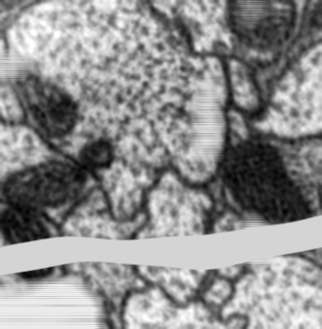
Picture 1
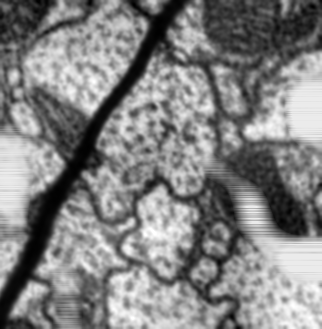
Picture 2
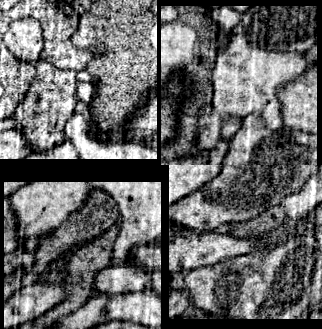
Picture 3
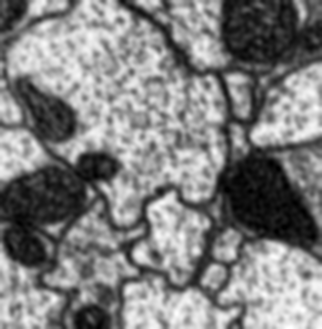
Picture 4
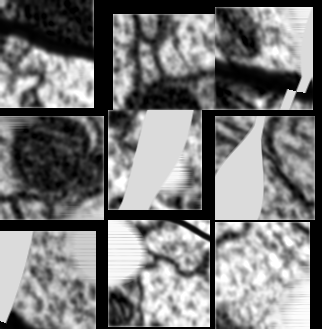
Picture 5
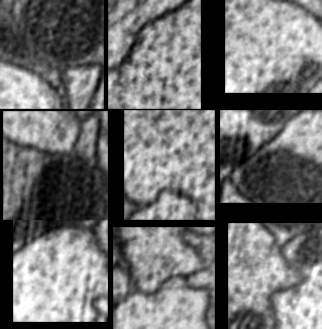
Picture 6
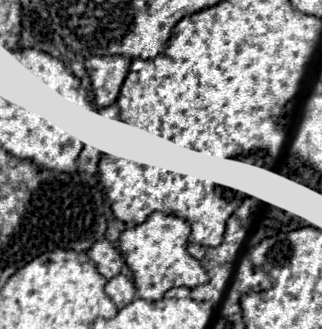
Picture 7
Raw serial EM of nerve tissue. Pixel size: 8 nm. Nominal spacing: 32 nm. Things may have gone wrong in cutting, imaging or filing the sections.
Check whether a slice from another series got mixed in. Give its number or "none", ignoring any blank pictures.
3

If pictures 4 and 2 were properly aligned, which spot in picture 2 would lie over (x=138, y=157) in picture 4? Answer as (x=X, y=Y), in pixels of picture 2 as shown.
(x=125, y=149)

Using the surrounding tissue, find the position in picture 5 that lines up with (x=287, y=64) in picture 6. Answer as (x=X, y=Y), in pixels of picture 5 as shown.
(x=238, y=311)

